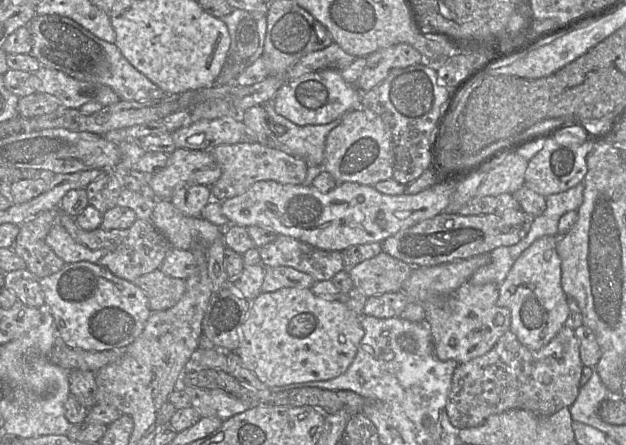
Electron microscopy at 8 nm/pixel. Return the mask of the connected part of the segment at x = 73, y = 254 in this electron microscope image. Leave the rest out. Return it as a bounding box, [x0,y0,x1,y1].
[46,222,103,263]

